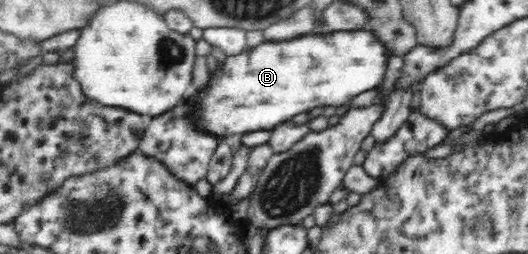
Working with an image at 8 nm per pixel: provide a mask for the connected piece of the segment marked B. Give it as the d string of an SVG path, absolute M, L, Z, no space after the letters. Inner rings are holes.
M366 29L313 32L288 41L266 40L242 53L227 56L218 71L211 73L208 85L188 99L188 103L192 105L190 115L200 133L208 133L218 140L262 129L270 131L300 113L306 113L315 107L349 104L355 95L379 87L387 71L389 57L383 45Z

